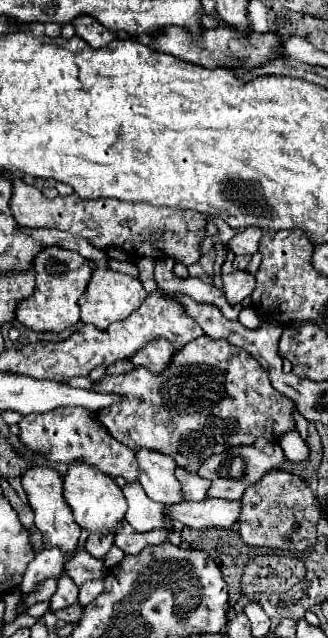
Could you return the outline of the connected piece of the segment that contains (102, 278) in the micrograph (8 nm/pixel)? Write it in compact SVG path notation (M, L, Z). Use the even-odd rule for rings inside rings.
M18 228L22 234L30 236L32 240L36 242L42 242L44 246L50 246L50 244L56 244L56 246L62 246L62 248L68 248L68 250L74 250L74 252L80 252L84 258L92 260L94 262L94 272L92 272L92 278L88 282L88 288L86 292L82 294L80 298L80 320L86 322L86 324L94 324L96 328L100 330L106 330L112 322L120 322L124 318L128 318L140 304L142 300L146 298L146 290L142 286L142 282L138 278L132 278L128 274L120 274L120 272L114 272L108 268L108 262L106 260L106 252L104 250L98 250L94 248L88 240L82 240L78 236L70 236L68 232L58 232L58 230L50 230L50 228Z

